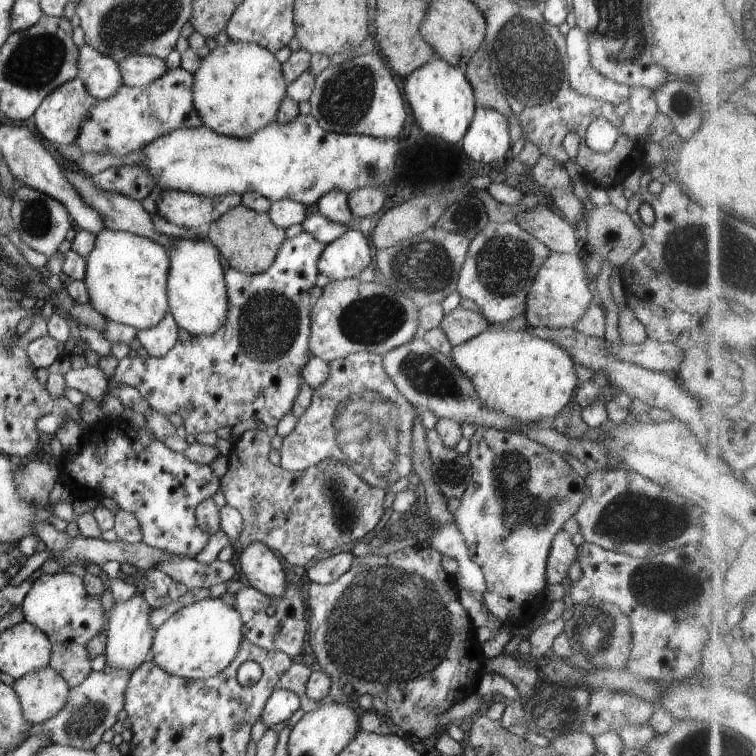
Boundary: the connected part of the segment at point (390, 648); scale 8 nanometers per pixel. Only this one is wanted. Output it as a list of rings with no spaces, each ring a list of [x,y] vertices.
[[[408,547],[402,548],[398,552],[393,552],[387,556],[381,554],[355,557],[352,566],[344,572],[338,580],[331,584],[319,584],[310,582],[309,600],[307,607],[311,610],[310,633],[307,640],[314,651],[322,671],[332,680],[330,686],[328,702],[345,705],[350,700],[355,701],[359,695],[369,694],[374,698],[380,698],[387,706],[386,715],[392,722],[401,728],[404,733],[418,738],[428,738],[443,732],[440,726],[440,716],[453,708],[457,703],[465,700],[477,687],[480,678],[486,673],[484,660],[486,656],[481,651],[481,644],[476,639],[476,629],[472,625],[464,606],[458,600],[458,589],[452,575],[446,574],[442,568],[442,557],[440,552],[434,548]]]

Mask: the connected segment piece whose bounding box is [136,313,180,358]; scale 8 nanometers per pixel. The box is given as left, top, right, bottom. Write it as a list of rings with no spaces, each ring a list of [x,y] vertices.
[[[167,313],[160,324],[156,324],[153,328],[138,330],[136,338],[141,346],[146,350],[150,358],[164,357],[174,348],[174,344],[178,342],[178,324],[172,318],[172,314]]]

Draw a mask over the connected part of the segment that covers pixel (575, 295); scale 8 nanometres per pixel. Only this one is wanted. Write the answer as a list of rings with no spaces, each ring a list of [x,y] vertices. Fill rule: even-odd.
[[[551,252],[528,292],[525,316],[532,329],[574,329],[592,305],[588,266],[580,252]]]

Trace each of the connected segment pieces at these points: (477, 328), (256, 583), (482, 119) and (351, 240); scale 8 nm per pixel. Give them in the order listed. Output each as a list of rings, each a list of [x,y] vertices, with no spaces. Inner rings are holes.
[[[457,307],[444,314],[438,327],[444,330],[452,347],[468,342],[489,328],[487,319],[472,310]]]
[[[260,542],[243,546],[242,552],[237,554],[236,558],[250,587],[262,592],[268,598],[284,596],[289,575],[284,572],[282,562],[268,546]]]
[[[477,106],[468,132],[462,138],[462,150],[468,158],[490,164],[510,159],[512,138],[507,119],[500,112]]]
[[[349,229],[344,232],[343,236],[336,238],[324,248],[324,252],[320,254],[320,260],[316,264],[319,274],[322,274],[334,281],[346,280],[348,278],[355,278],[372,262],[372,250],[370,244],[366,240],[366,236],[358,230]]]

